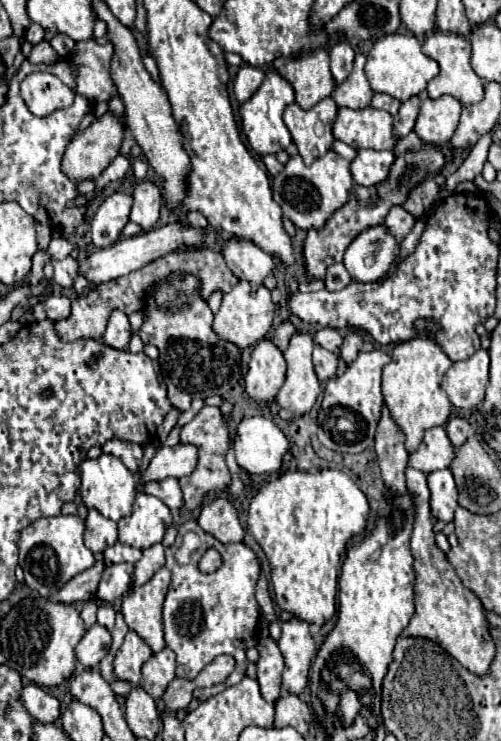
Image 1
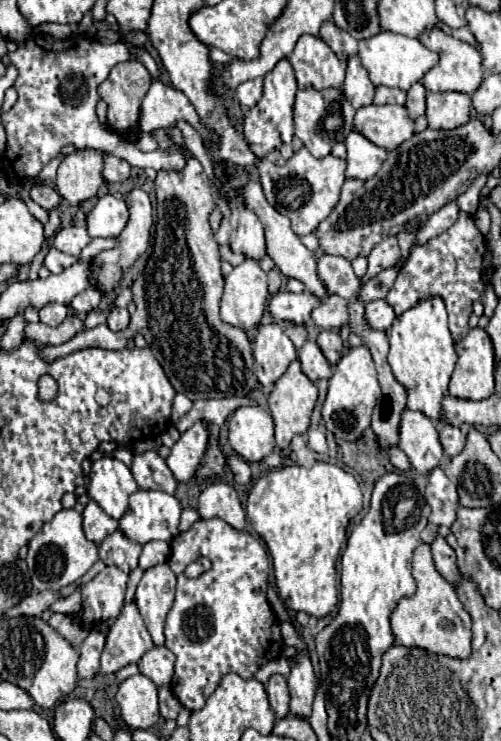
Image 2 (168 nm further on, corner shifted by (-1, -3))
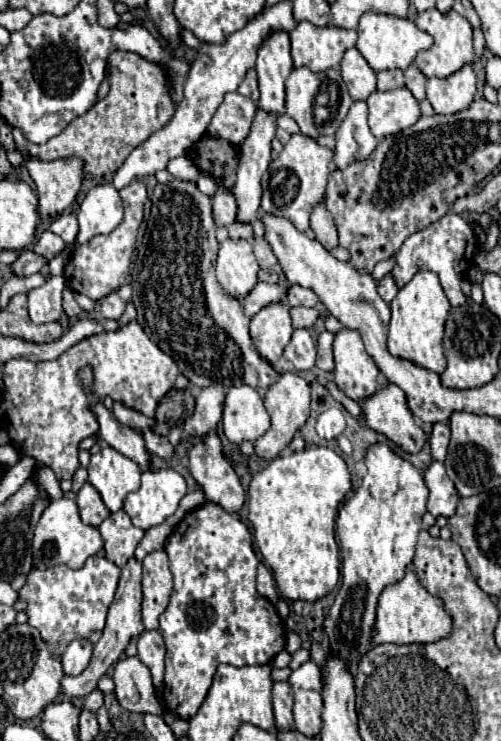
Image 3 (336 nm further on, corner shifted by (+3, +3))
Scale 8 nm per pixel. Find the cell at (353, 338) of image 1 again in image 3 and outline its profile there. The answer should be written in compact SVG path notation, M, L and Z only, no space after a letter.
M386 275L382 281L378 281L378 295L380 295L386 303L390 303L390 301L396 297L396 293L398 293L398 287L396 287L392 275Z

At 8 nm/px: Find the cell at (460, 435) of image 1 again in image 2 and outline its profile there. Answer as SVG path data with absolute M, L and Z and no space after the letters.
M436 423L438 435L440 435L440 445L444 449L446 457L454 457L464 449L466 443L466 435L454 427L454 425L444 425L444 423Z

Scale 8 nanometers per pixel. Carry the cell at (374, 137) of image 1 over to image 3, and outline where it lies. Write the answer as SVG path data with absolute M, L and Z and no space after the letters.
M406 87L392 91L374 91L368 97L368 123L378 139L400 133L412 127L420 117L418 101L408 93Z

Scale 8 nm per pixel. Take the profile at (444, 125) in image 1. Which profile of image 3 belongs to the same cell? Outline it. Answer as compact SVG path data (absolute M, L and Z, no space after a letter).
M470 65L444 79L428 79L426 95L438 115L454 115L468 109L476 93L476 77Z

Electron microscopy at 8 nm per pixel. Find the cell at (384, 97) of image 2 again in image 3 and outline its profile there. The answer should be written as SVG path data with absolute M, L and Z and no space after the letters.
M400 69L378 73L378 91L392 91L404 85L404 73Z

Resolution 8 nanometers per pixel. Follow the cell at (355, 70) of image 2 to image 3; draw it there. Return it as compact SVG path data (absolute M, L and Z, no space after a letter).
M348 49L342 59L342 79L354 101L366 101L376 91L376 73L370 69L358 49Z

